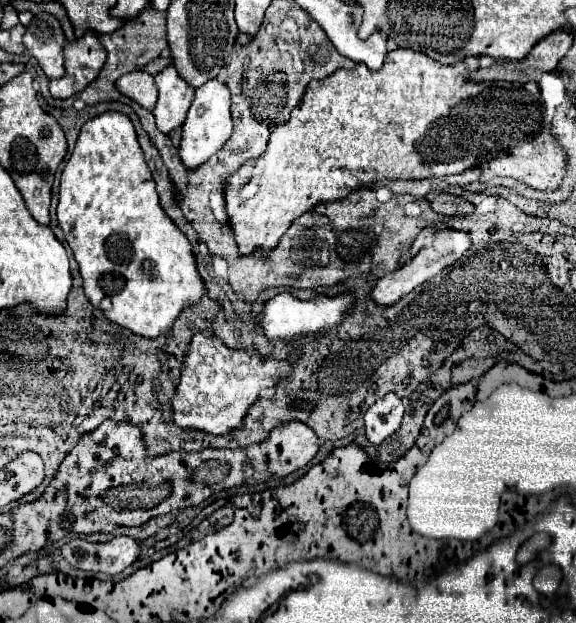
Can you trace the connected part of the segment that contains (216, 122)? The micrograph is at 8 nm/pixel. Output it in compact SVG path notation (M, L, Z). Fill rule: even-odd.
M218 78L208 80L200 88L196 88L193 102L188 110L186 120L182 126L182 138L179 145L179 154L186 168L198 168L204 164L212 154L216 154L224 142L232 134L232 118L230 118L230 90L226 82Z

